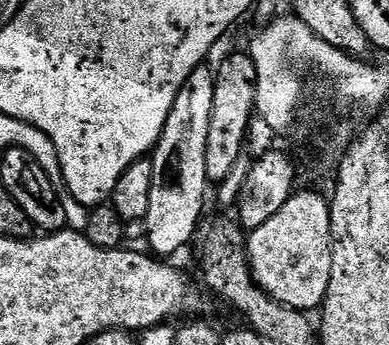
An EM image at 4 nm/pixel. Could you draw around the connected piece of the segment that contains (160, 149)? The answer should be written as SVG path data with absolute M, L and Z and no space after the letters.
M210 65L198 66L185 80L159 142L150 155L153 164L153 192L149 192L149 212L145 219L147 242L159 256L175 254L195 234L203 214L203 197L209 183L205 172L205 144L209 140L209 116L213 116L215 70Z

